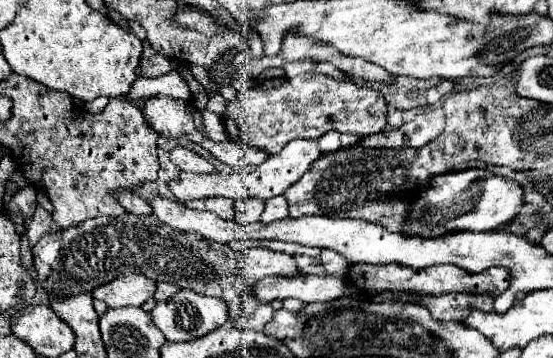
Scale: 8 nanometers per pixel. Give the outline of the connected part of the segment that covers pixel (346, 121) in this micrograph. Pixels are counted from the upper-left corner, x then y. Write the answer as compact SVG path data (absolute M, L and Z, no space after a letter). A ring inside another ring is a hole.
M305 73L297 75L293 79L281 77L281 79L267 79L243 93L237 95L235 101L227 105L227 111L223 113L225 127L231 133L231 141L245 143L251 147L265 147L269 155L275 155L293 139L319 139L327 131L339 131L339 133L355 133L359 137L379 133L387 125L387 105L379 91L373 91L369 87L361 87L353 81L337 81L321 73ZM235 131L241 131L241 135L235 135Z

